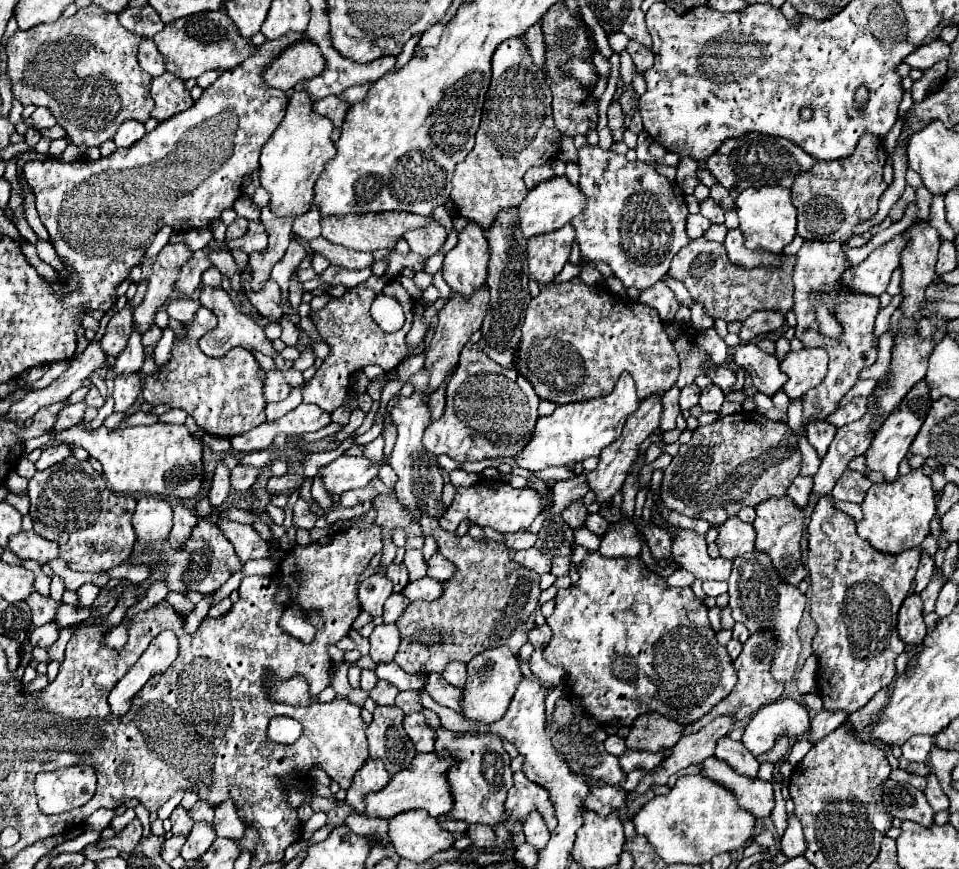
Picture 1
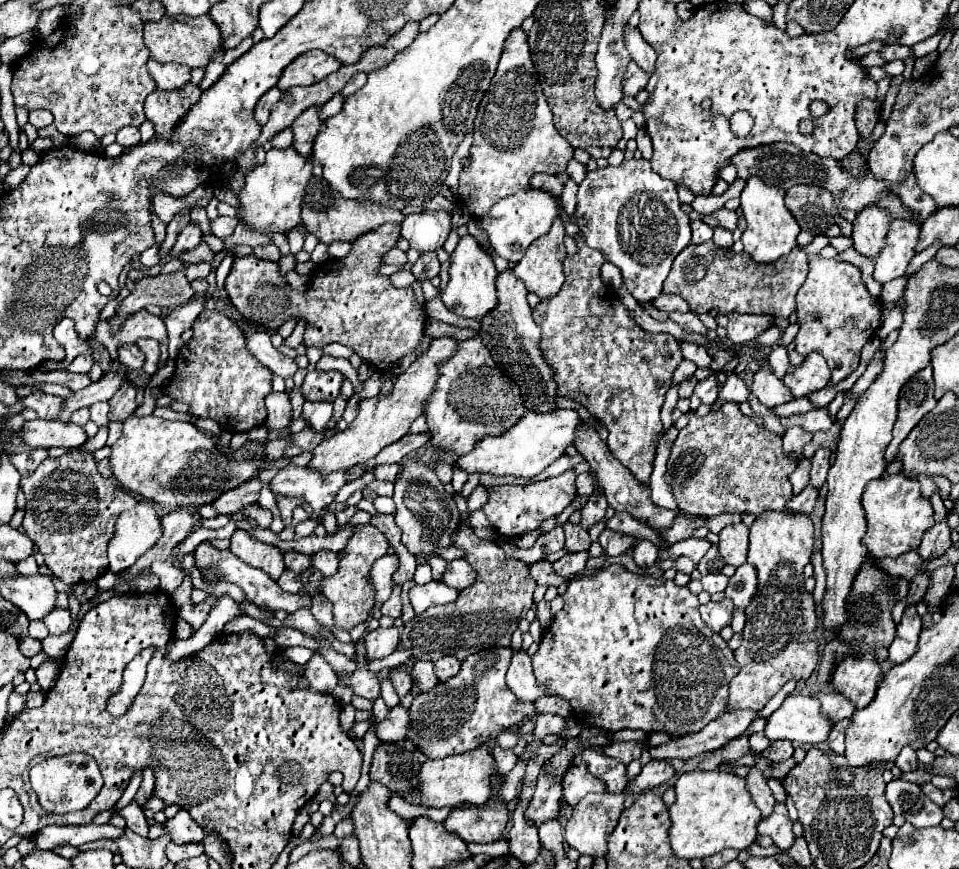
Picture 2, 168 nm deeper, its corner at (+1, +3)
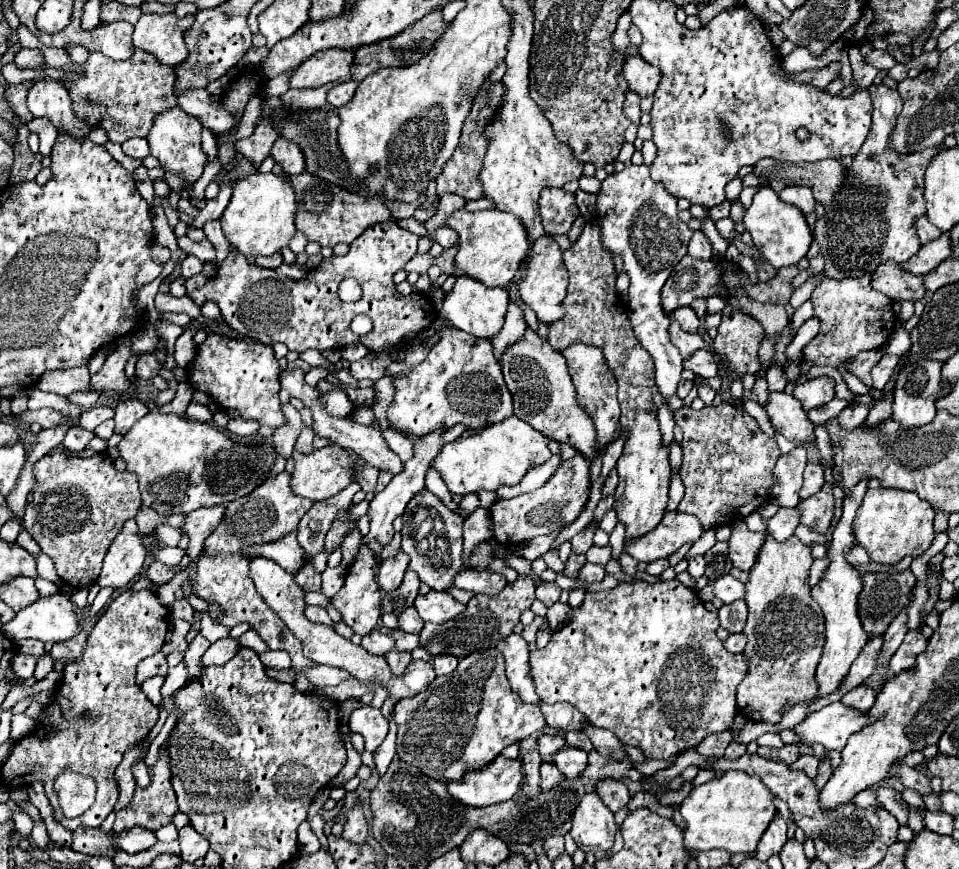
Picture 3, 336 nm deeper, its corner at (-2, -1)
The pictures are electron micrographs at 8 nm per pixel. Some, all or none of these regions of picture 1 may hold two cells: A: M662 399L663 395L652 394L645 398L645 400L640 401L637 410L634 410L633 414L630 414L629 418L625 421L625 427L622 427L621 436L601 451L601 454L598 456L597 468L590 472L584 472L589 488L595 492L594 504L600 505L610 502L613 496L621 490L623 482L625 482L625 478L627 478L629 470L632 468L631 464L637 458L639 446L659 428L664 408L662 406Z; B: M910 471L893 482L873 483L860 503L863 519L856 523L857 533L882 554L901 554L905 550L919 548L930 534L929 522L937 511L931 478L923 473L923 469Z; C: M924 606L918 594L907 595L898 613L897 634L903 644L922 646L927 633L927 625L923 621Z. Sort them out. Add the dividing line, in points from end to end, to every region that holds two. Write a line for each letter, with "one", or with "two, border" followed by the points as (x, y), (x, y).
A: one
B: one
C: one

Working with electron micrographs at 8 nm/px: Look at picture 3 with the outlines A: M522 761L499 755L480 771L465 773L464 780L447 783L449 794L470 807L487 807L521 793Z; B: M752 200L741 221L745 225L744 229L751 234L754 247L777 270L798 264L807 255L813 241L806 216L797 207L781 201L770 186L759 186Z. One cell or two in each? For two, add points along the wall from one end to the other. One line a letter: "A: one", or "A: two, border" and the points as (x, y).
A: one
B: one

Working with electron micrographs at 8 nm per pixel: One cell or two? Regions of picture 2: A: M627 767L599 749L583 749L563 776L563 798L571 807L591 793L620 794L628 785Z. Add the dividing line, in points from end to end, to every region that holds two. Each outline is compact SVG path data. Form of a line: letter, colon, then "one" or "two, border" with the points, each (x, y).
A: two, border (573, 765), (582, 761), (586, 768), (609, 791)

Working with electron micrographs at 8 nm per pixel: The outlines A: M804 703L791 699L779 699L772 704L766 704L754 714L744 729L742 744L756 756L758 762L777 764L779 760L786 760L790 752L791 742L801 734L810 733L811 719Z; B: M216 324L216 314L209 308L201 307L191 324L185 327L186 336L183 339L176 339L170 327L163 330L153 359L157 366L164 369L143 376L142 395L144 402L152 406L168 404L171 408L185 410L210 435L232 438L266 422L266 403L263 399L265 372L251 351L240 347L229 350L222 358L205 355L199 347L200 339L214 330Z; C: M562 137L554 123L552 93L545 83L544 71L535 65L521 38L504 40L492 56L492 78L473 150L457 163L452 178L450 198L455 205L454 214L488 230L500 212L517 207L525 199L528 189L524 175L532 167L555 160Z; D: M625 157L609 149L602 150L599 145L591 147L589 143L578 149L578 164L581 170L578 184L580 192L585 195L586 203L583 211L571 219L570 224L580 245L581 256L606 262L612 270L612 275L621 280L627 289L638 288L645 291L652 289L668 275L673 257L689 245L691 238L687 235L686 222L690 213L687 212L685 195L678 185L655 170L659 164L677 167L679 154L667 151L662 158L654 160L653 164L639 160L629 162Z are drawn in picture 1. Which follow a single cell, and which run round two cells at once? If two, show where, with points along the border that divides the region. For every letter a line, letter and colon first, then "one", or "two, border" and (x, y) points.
A: two, border (792, 740), (782, 735), (767, 751), (763, 751), (756, 756)
B: two, border (176, 339), (171, 347), (171, 356), (163, 366)
C: one
D: one

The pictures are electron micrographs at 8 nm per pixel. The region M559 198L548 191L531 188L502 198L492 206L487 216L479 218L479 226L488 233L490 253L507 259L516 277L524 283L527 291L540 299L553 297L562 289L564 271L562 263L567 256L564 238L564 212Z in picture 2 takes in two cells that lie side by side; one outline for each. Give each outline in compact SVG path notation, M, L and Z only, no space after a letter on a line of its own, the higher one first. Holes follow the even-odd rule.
M531 188L502 198L492 206L487 216L479 218L479 226L488 233L490 253L507 259L511 265L518 263L533 241L552 228L552 222L564 215L559 198L548 191Z
M564 217L557 218L552 222L552 228L545 235L533 241L524 252L522 259L512 265L513 272L524 283L526 290L538 295L540 299L557 295L563 287L565 276L562 271L562 263L567 256L567 249L564 247L564 238L567 235L564 230Z

